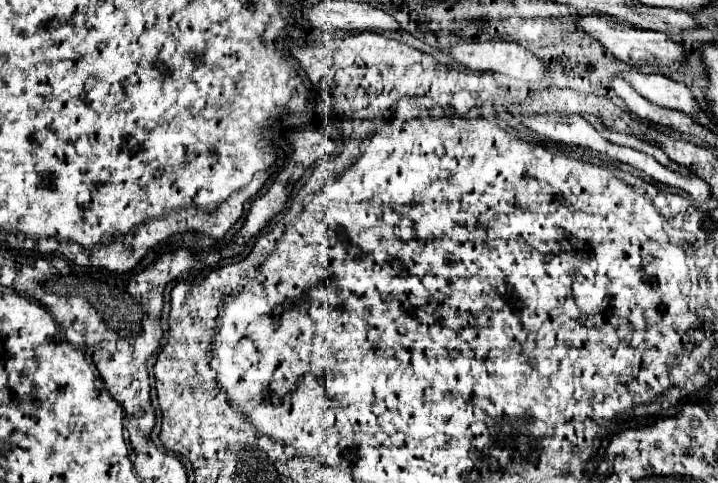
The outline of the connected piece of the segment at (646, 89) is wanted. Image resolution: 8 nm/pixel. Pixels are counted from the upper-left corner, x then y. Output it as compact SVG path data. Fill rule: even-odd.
M636 69L624 71L622 77L630 85L634 85L640 95L648 97L656 105L682 111L694 119L698 117L698 113L702 113L698 99L690 91L690 87L686 87L686 83L682 83L682 81L674 81L662 73L648 73L646 75Z

